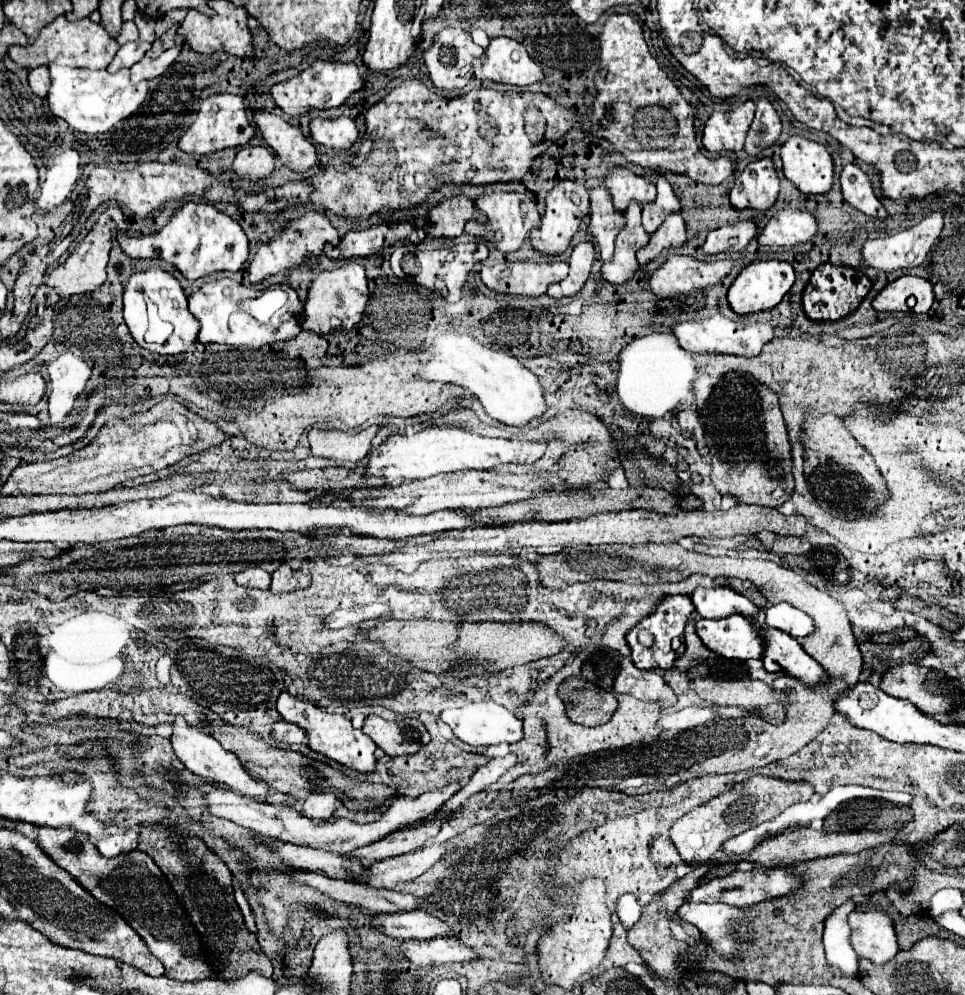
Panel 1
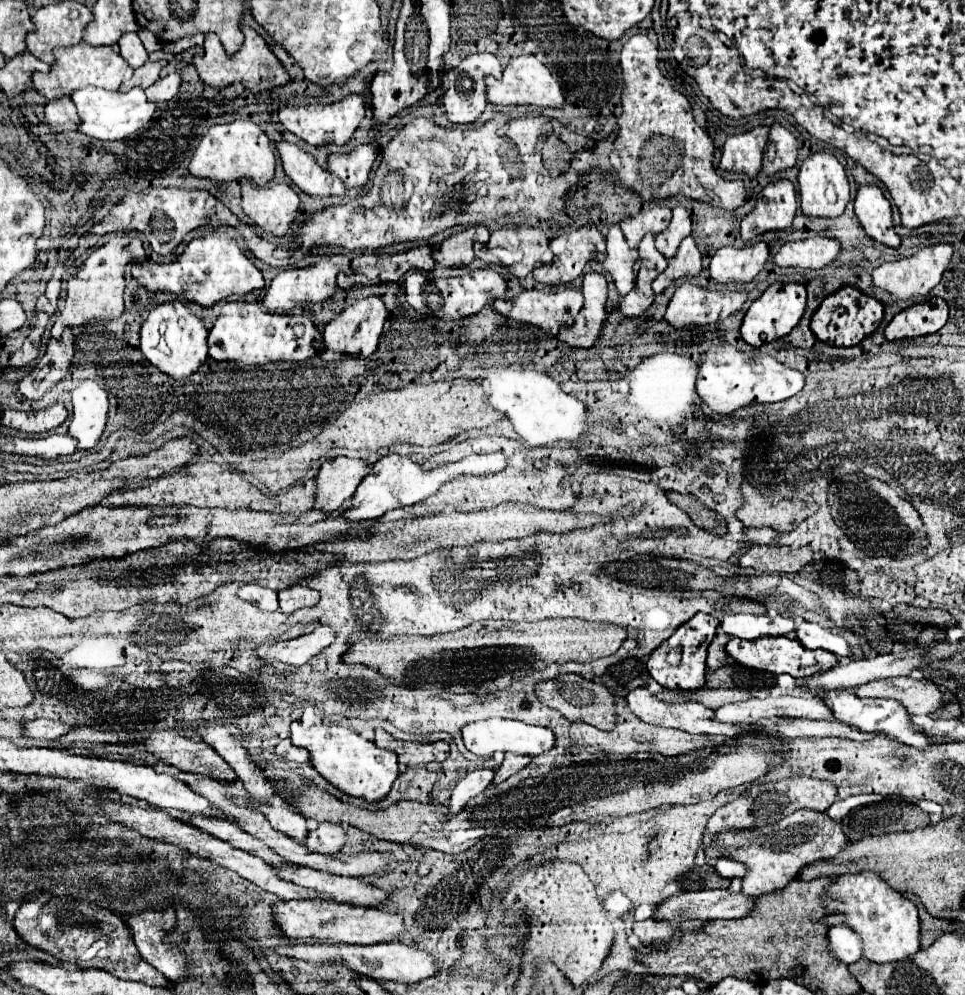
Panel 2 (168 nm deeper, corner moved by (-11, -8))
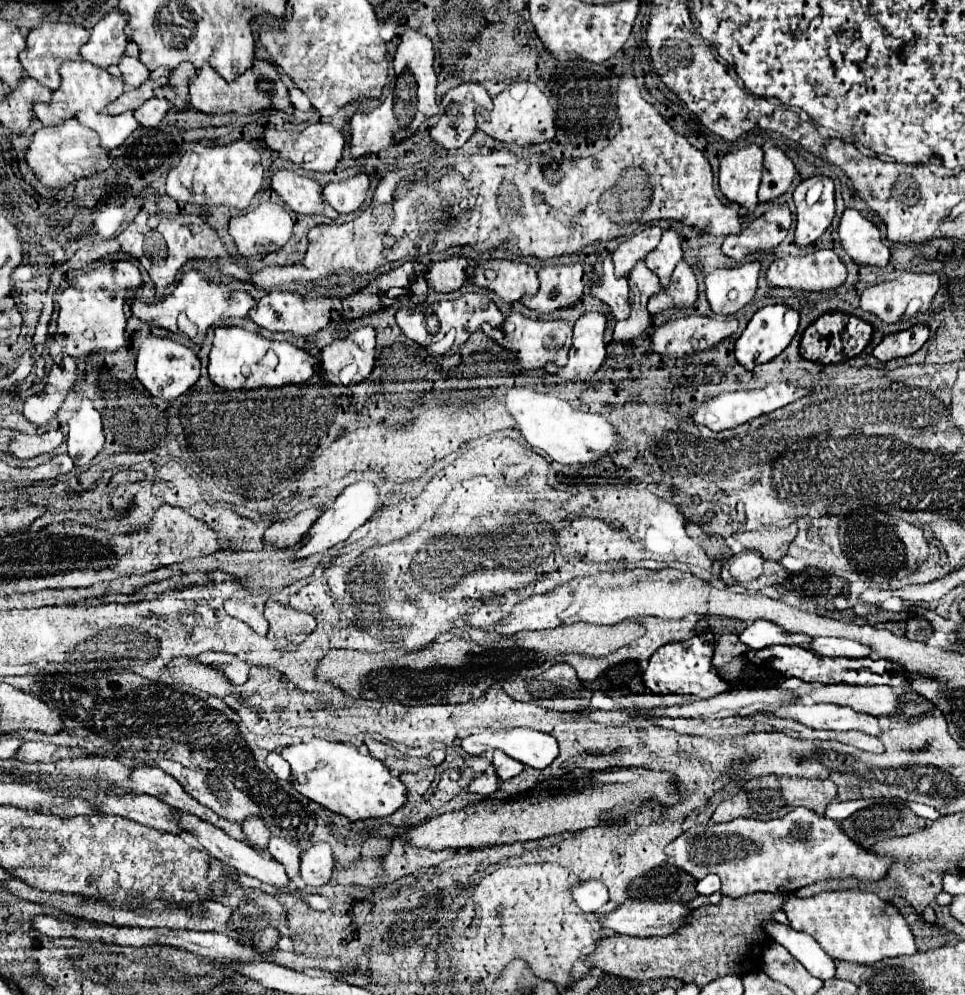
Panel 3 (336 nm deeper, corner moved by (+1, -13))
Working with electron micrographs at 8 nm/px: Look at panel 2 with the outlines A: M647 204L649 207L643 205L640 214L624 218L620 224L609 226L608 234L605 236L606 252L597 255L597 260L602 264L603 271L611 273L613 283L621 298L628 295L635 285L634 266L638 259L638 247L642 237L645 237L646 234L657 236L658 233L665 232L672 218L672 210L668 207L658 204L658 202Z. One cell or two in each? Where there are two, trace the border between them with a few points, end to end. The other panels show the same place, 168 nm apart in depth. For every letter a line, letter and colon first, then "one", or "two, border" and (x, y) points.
A: two, border (619, 224), (618, 227), (626, 242), (637, 250)

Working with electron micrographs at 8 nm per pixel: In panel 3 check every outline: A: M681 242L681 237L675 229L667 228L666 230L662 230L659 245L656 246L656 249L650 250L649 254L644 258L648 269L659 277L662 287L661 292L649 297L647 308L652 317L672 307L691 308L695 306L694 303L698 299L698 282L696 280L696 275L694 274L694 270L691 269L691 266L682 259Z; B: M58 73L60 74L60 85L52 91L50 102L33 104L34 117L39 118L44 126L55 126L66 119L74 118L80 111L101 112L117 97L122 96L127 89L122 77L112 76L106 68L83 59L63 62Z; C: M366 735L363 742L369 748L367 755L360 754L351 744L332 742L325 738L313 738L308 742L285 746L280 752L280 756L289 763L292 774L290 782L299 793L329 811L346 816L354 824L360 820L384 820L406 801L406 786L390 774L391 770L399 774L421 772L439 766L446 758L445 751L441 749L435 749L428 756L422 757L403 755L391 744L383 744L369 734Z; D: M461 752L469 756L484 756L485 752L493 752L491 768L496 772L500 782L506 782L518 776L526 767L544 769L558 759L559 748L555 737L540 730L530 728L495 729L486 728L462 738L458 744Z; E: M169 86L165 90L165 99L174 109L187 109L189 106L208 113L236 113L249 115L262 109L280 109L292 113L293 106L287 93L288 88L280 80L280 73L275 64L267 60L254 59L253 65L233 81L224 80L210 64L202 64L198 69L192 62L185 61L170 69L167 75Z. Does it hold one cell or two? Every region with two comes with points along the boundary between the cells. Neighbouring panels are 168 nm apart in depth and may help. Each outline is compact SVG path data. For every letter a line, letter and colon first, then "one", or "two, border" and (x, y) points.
A: two, border (682, 259), (673, 267), (664, 289)
B: one
C: two, border (368, 754), (376, 757), (389, 771)
D: two, border (494, 750), (501, 749), (526, 766)
E: two, border (196, 69), (187, 83), (187, 102), (189, 105)

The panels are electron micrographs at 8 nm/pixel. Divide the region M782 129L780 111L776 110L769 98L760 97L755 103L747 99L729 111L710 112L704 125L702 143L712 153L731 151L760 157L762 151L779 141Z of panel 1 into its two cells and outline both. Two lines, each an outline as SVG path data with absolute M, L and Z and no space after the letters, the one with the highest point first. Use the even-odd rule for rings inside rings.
M760 97L755 102L755 107L755 115L748 128L742 153L760 157L762 151L779 141L783 125L780 111L776 110L769 98Z
M747 99L729 111L710 112L703 129L703 147L712 153L742 153L755 110L754 101Z

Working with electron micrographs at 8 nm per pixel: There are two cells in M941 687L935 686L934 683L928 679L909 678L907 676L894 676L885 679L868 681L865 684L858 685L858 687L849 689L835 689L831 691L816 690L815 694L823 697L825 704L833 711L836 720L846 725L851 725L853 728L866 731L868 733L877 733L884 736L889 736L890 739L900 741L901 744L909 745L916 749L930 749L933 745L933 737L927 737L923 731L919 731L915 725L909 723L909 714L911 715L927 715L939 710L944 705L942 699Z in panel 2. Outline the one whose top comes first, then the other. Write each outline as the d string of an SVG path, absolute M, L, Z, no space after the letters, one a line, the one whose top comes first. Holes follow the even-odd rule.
M907 676L868 681L851 688L853 695L860 698L895 700L911 715L927 715L939 710L944 705L942 691L926 678L918 681Z
M835 689L827 692L816 690L815 694L823 697L825 704L830 707L839 722L851 725L860 731L889 736L890 739L916 749L930 749L930 746L933 745L933 737L927 737L923 731L919 731L915 725L911 725L908 710L895 700L860 698L853 695L849 689Z

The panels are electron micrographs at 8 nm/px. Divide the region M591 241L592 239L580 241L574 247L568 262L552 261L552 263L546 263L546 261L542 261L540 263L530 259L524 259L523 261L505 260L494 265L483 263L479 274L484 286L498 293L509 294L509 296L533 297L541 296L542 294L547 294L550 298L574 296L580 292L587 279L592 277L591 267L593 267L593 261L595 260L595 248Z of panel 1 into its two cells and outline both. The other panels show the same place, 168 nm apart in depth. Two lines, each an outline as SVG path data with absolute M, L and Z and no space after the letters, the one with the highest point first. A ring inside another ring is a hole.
M592 239L580 241L574 247L574 251L572 251L572 255L568 259L568 276L563 281L554 282L548 286L547 295L550 298L574 296L580 292L587 279L592 277L591 267L593 267L593 261L595 260L595 248L591 241Z
M502 261L494 265L482 264L479 274L484 286L509 296L541 296L548 286L563 281L569 273L566 261Z

